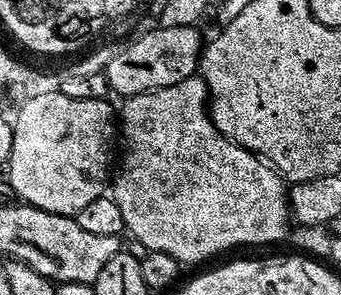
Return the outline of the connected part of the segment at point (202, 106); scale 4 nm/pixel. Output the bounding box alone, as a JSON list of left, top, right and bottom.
[109,76,293,264]

